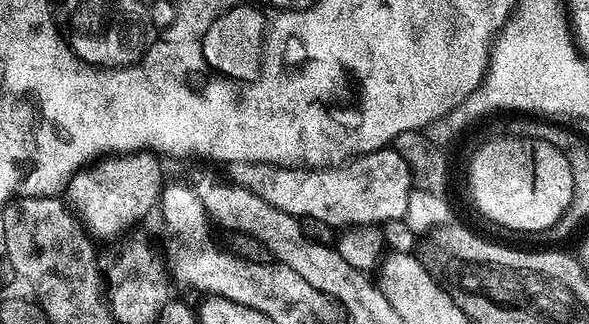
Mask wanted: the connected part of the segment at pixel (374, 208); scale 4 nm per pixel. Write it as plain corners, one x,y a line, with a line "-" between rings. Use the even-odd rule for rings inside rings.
394,149
372,151
368,155
358,155
355,159
339,167
279,167
273,163
259,163
258,161
238,161
227,168
227,178
233,183
250,189
262,201
274,205
274,209
282,209
282,213
295,215
301,221
313,219
324,227
375,227
391,223
395,219
403,219
406,213
406,201
410,201
412,186
412,174
402,161
400,154

